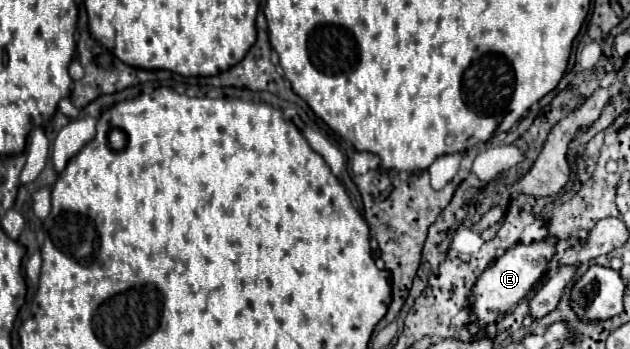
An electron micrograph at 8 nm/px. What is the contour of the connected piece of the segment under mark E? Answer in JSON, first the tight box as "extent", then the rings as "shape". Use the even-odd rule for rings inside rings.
{"extent":[470,240,554,328],"shape":[[[540,240],[528,246],[518,244],[506,250],[504,256],[500,256],[490,268],[486,268],[472,288],[474,300],[470,304],[470,312],[474,314],[474,322],[478,324],[478,328],[486,328],[488,324],[494,324],[498,316],[510,312],[532,290],[532,286],[546,274],[552,256],[554,256],[554,244]]]}

